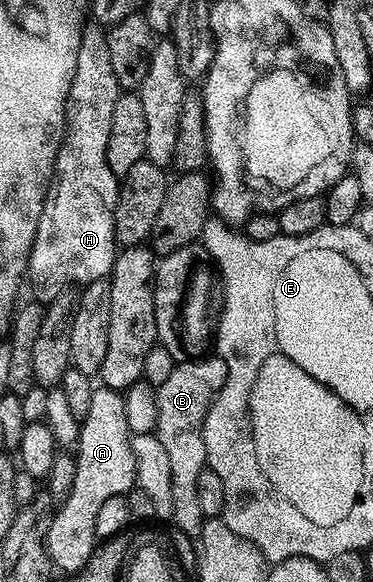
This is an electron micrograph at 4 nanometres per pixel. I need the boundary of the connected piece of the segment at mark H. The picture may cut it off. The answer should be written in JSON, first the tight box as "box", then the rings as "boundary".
{"box":[28,22,120,306],"boundary":[[[97,22],[87,23],[80,38],[80,54],[76,54],[76,74],[72,78],[66,99],[66,133],[54,163],[54,178],[46,191],[42,217],[30,251],[28,288],[34,291],[33,299],[47,306],[71,286],[85,286],[94,280],[105,280],[114,268],[114,257],[120,245],[114,238],[114,211],[118,201],[120,178],[108,166],[108,134],[112,134],[112,114],[120,89],[116,73],[112,71],[112,57],[108,54],[107,29]]]}

